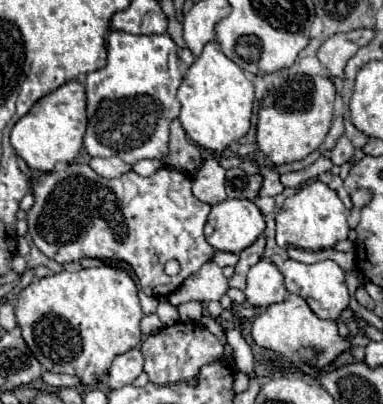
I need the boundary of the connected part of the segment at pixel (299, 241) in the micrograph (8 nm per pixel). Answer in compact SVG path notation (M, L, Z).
M315 180L305 184L295 196L287 198L283 208L277 214L277 244L281 248L303 248L303 250L327 250L333 248L339 240L347 240L349 210L339 200L337 192L327 184Z

